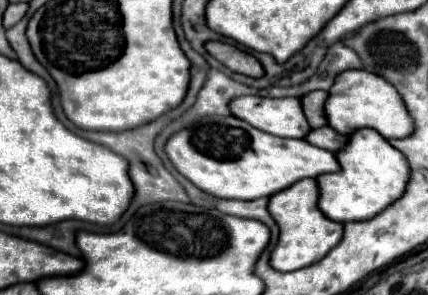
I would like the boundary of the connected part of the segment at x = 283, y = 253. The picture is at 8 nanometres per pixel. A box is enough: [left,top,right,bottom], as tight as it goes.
[269,180,343,272]

